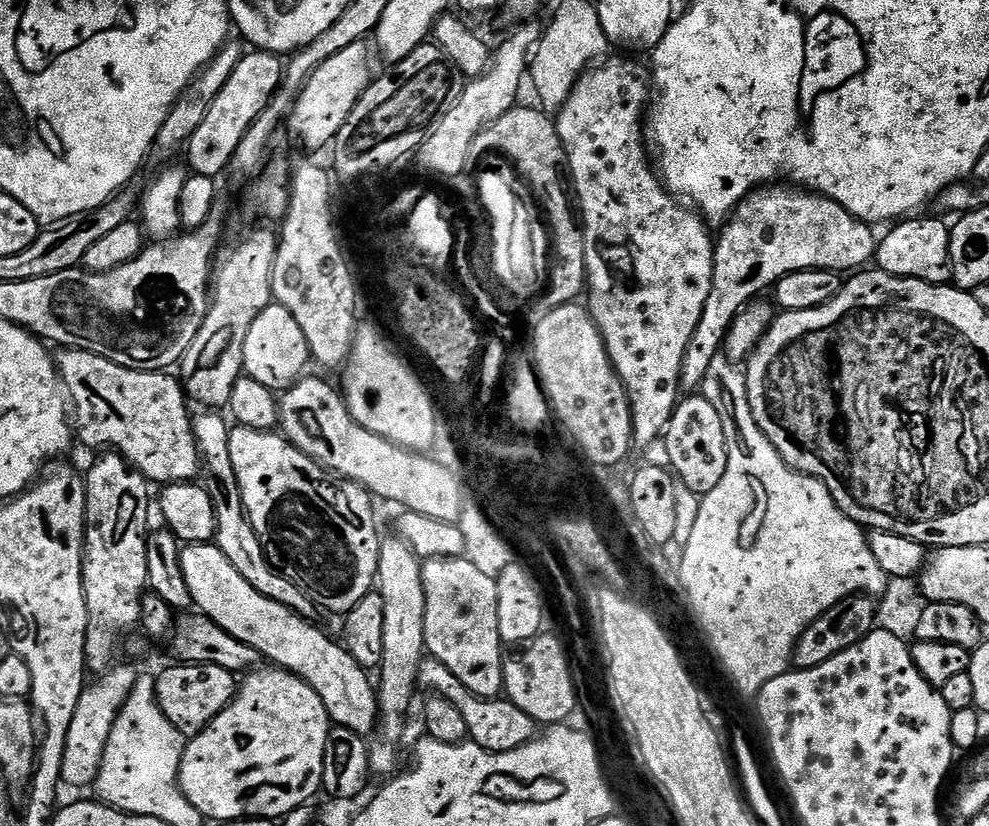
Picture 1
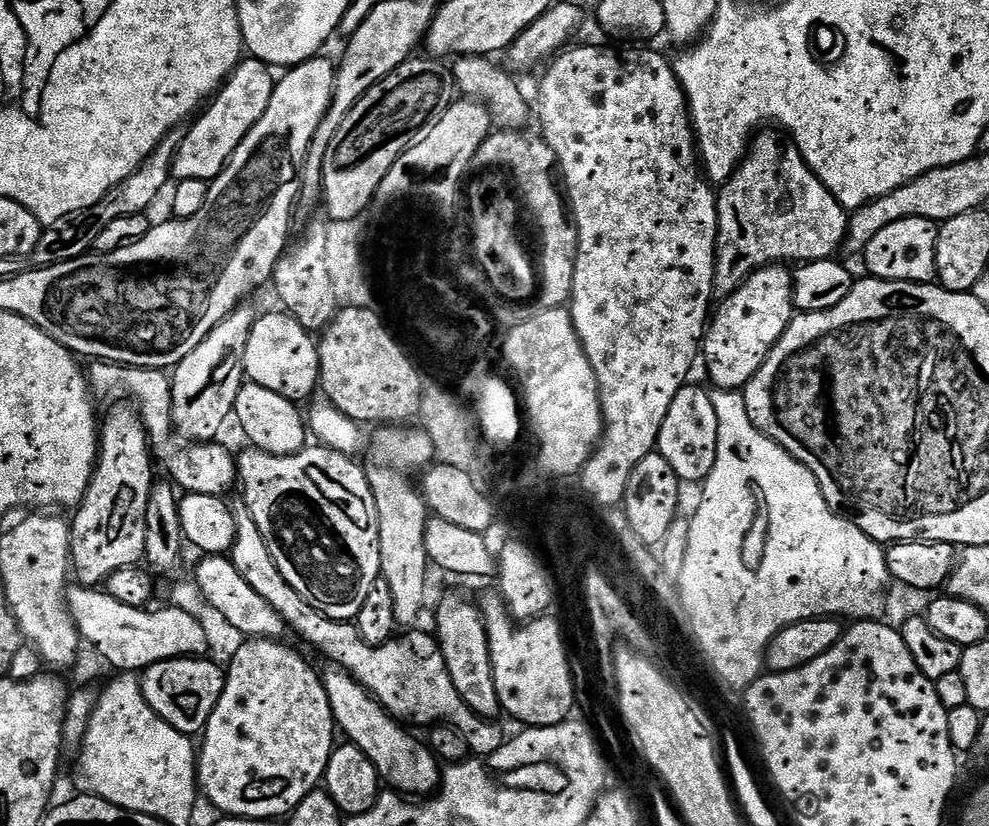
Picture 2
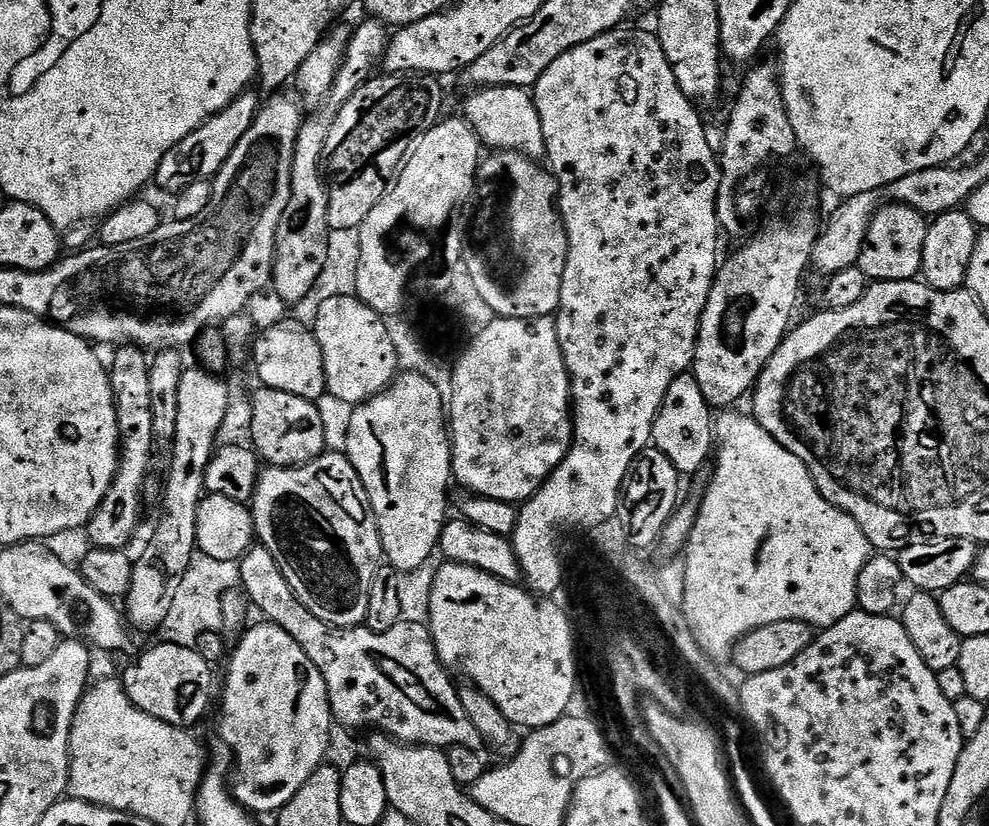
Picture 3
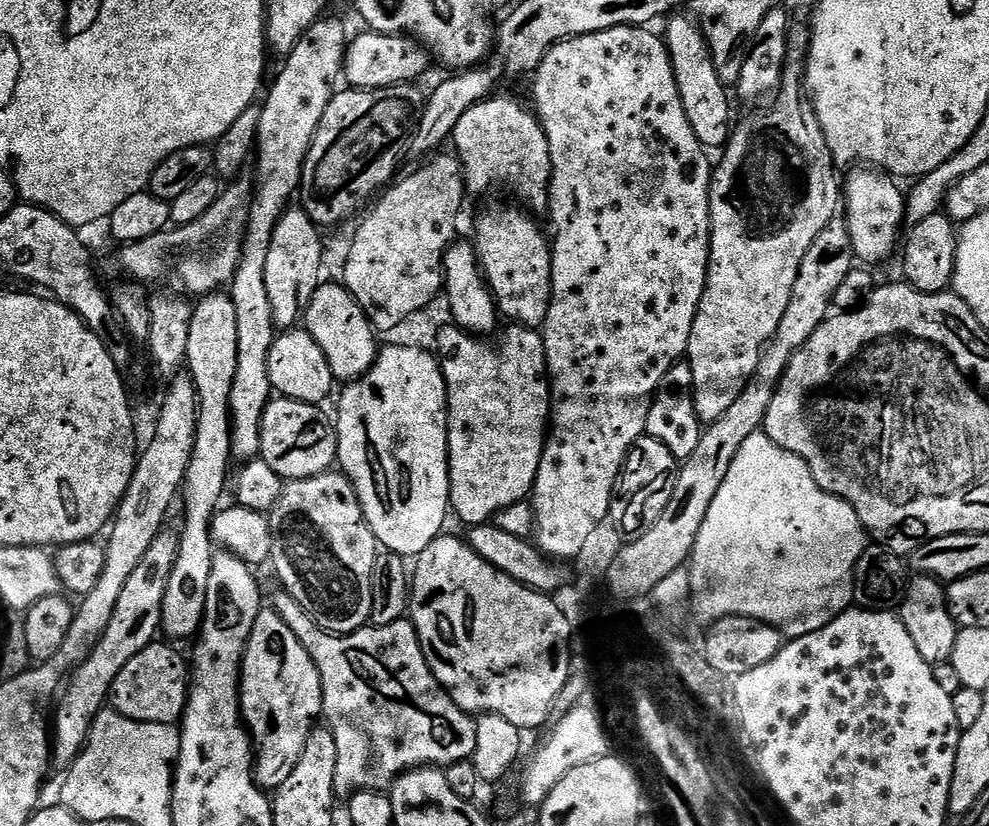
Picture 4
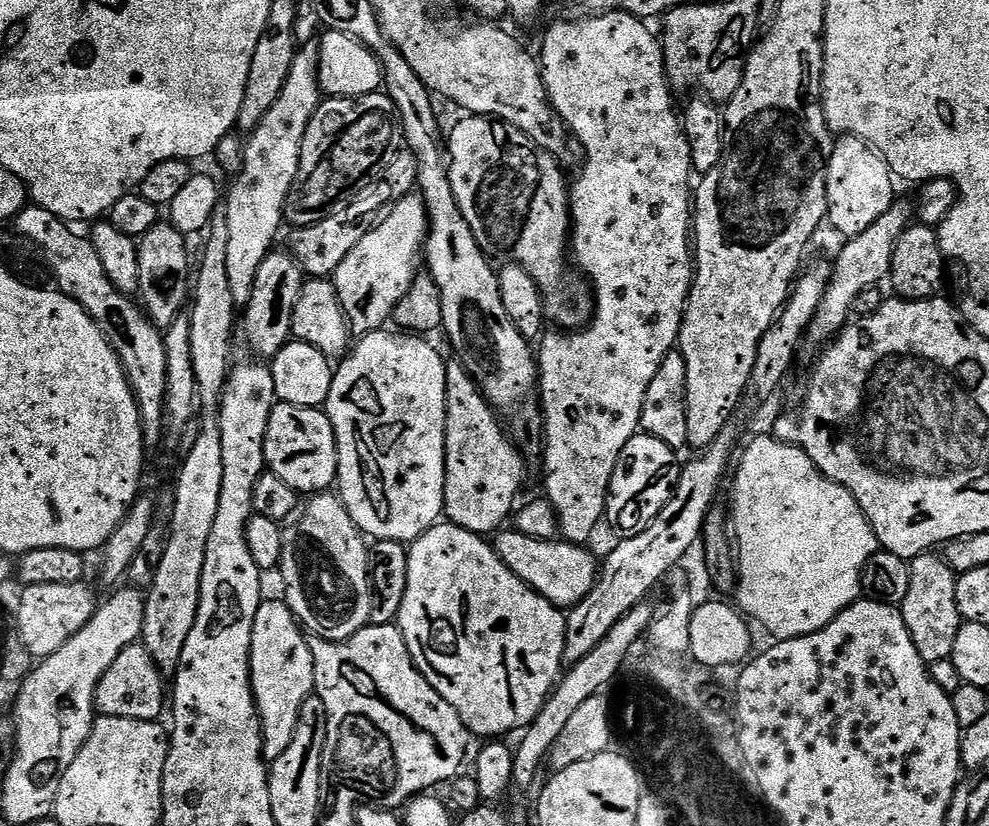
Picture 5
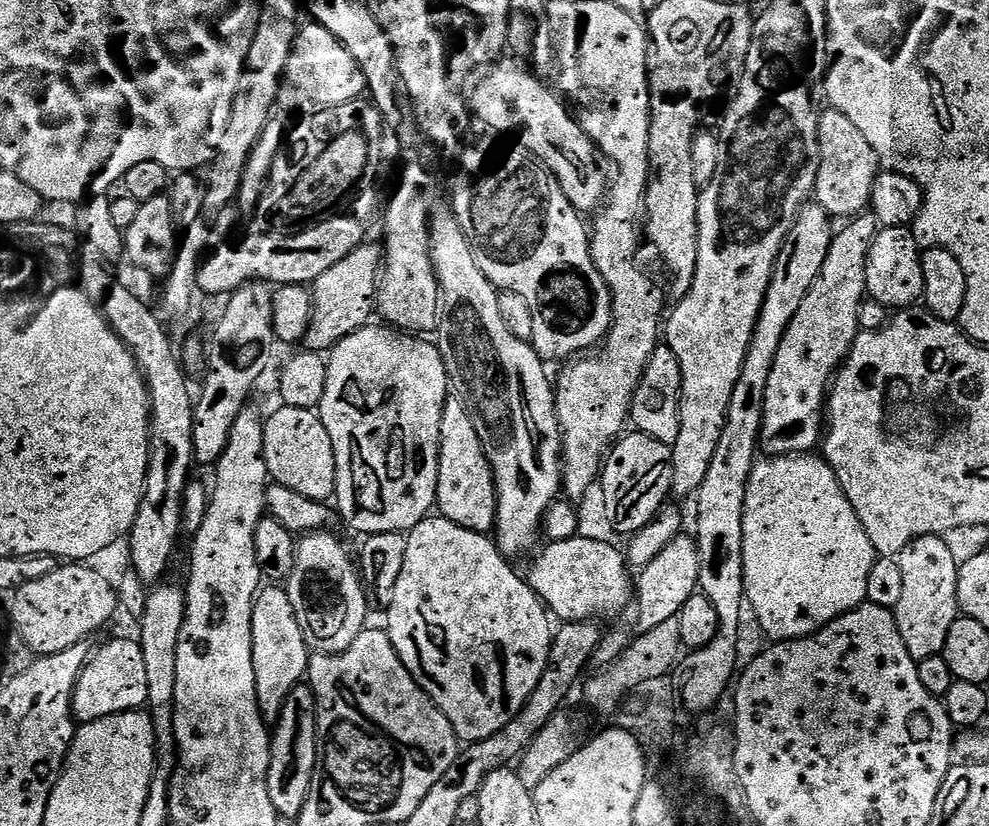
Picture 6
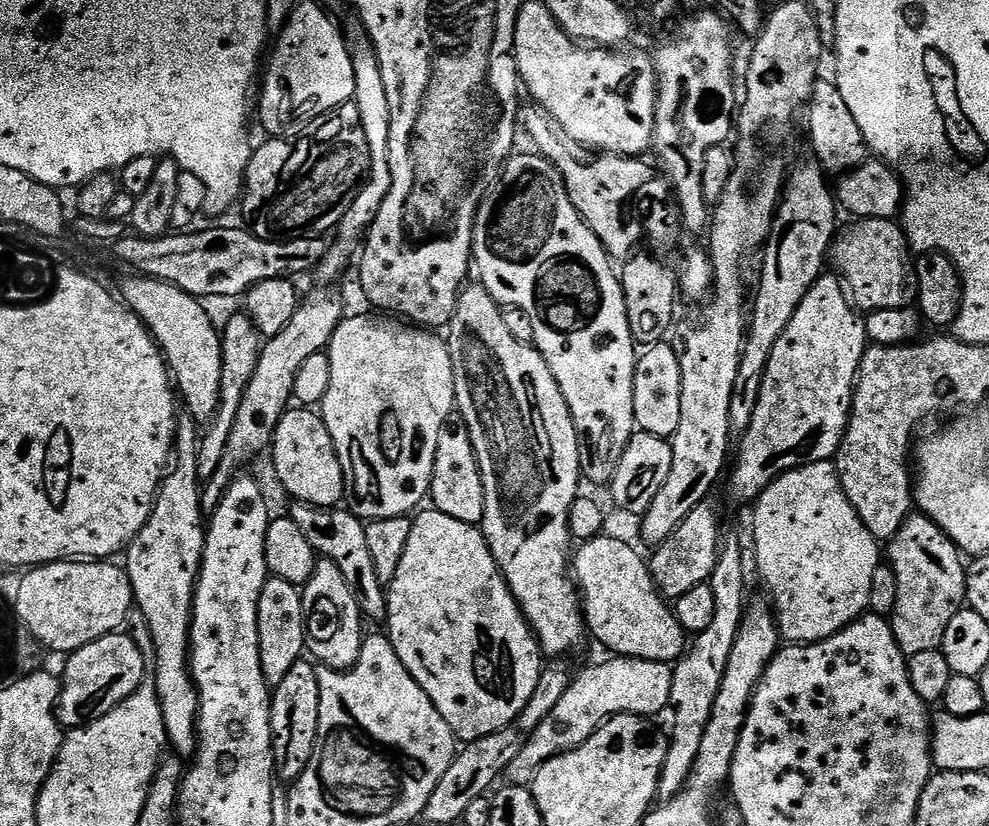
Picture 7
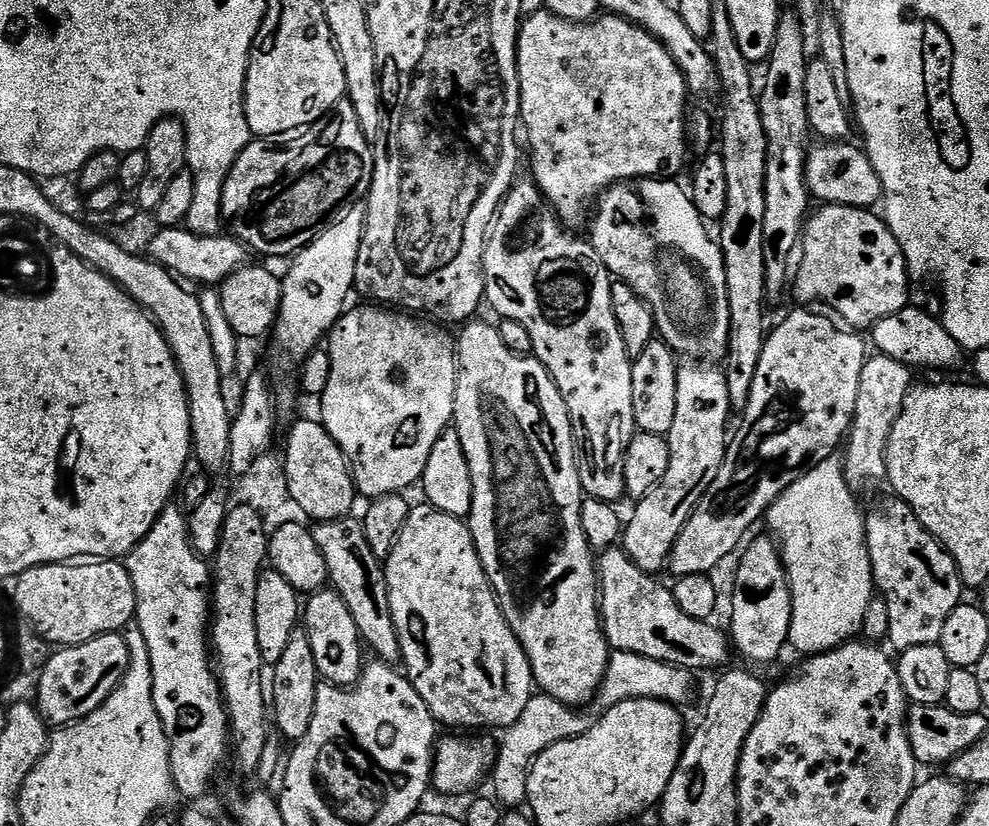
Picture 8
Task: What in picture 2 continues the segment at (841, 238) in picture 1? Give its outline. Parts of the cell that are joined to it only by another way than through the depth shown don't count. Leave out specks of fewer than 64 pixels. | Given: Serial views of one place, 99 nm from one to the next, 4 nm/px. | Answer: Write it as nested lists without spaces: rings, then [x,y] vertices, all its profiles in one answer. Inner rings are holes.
[[[760,130],[751,137],[750,147],[743,160],[737,164],[732,176],[729,180],[725,180],[719,185],[716,192],[716,209],[718,210],[718,234],[716,235],[716,286],[714,289],[717,297],[723,298],[729,296],[733,290],[740,284],[744,283],[744,279],[752,272],[758,271],[759,268],[766,268],[770,264],[783,265],[784,260],[796,260],[795,262],[807,262],[814,260],[830,260],[837,255],[836,251],[842,248],[845,243],[845,236],[848,233],[849,213],[841,206],[834,194],[830,194],[830,190],[820,179],[812,173],[810,166],[802,158],[800,151],[796,149],[796,145],[783,131],[764,132]]]

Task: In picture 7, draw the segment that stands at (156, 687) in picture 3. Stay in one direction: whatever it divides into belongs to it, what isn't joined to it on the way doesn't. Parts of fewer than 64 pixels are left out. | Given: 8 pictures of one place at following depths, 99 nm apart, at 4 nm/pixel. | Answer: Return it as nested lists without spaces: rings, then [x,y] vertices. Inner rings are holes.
[[[123,631],[114,632],[111,636],[103,636],[86,646],[79,648],[77,652],[71,653],[64,664],[64,676],[59,677],[60,697],[56,702],[56,719],[60,721],[61,728],[71,730],[74,728],[84,728],[87,724],[92,724],[98,718],[110,714],[114,706],[121,704],[126,698],[130,698],[138,690],[138,686],[145,683],[144,676],[144,656],[140,653],[140,648],[131,640],[124,636]]]

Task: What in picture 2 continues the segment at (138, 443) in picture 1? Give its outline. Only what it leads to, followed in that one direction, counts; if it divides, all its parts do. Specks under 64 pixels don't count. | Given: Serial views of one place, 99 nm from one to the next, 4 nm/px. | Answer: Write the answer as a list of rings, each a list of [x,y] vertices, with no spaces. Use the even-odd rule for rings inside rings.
[[[96,362],[90,368],[90,384],[97,393],[112,392],[121,384],[129,392],[131,403],[140,413],[155,463],[168,471],[167,479],[185,493],[223,497],[238,480],[238,460],[220,442],[189,442],[172,423],[172,382],[167,371],[158,368],[134,368],[111,362]]]

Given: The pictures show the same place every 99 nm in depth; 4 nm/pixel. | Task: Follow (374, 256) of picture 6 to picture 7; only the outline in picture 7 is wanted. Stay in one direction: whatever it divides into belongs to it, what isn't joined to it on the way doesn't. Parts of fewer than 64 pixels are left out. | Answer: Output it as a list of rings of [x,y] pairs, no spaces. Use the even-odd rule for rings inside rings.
[[[312,292],[305,300],[303,297],[294,318],[286,322],[284,329],[277,336],[267,337],[260,350],[258,366],[254,366],[254,378],[250,378],[250,386],[246,386],[246,394],[242,394],[242,406],[238,406],[238,418],[234,418],[234,430],[230,430],[230,442],[226,442],[222,466],[218,466],[218,470],[214,470],[214,474],[203,485],[200,504],[205,513],[212,513],[220,505],[228,487],[241,475],[243,468],[240,467],[243,464],[250,463],[259,452],[267,453],[271,449],[278,422],[293,403],[294,378],[298,378],[302,362],[306,362],[310,354],[327,349],[334,330],[345,316],[346,311],[334,293]]]

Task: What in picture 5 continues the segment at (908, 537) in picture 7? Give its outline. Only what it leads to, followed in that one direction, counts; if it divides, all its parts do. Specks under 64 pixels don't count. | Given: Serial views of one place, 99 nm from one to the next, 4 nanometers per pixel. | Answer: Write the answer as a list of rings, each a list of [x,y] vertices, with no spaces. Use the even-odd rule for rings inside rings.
[[[921,554],[911,561],[908,593],[902,601],[906,630],[916,644],[918,654],[926,662],[946,660],[952,654],[952,639],[960,628],[962,617],[956,605],[957,573],[951,564],[933,554]]]

